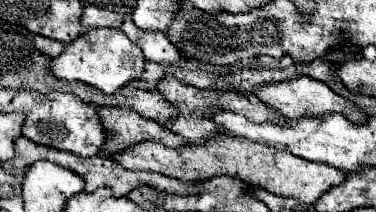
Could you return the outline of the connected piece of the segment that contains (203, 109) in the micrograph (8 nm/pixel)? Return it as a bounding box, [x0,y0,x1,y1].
[156,78,284,144]

